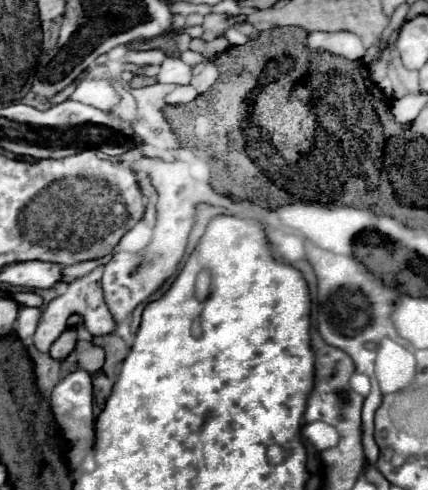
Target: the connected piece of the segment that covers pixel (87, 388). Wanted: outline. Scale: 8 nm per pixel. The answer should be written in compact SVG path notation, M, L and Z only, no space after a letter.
M77 369L73 373L69 373L67 377L63 377L51 395L51 409L55 413L55 419L59 423L59 427L63 429L65 439L71 443L71 451L67 453L69 459L69 467L73 471L77 471L77 467L81 465L81 461L85 459L87 451L89 451L89 443L93 439L93 377L91 373Z

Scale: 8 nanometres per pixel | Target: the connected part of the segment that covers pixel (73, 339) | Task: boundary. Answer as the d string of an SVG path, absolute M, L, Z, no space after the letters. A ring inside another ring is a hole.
M77 325L67 327L63 331L63 335L59 335L59 339L51 345L49 355L53 359L65 359L75 349L75 345L77 345Z

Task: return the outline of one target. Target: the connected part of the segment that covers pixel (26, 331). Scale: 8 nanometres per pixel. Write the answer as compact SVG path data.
M21 305L19 317L17 317L17 321L15 321L15 335L17 335L21 341L33 337L35 327L39 325L39 315L41 315L41 309Z

